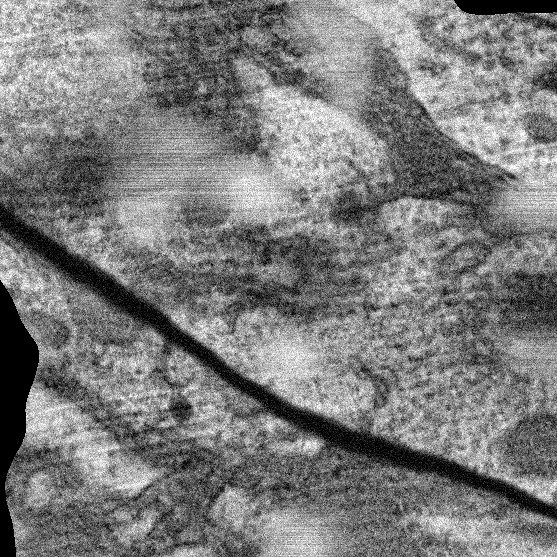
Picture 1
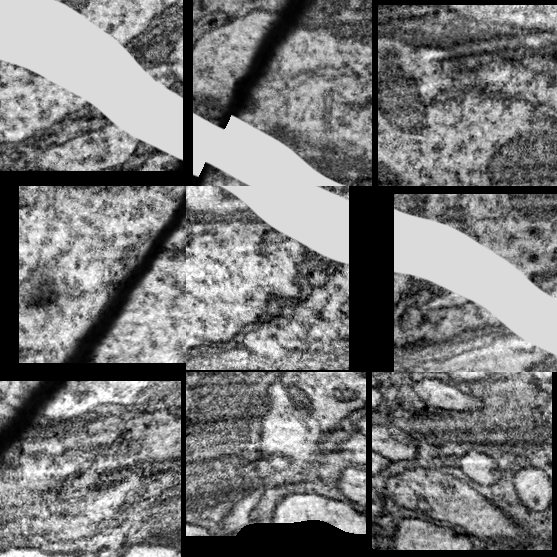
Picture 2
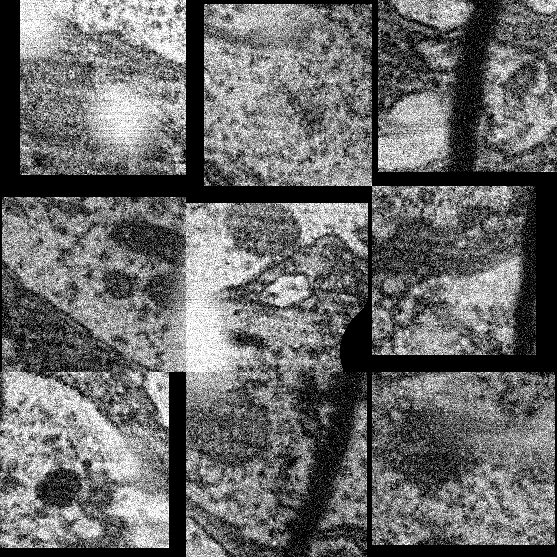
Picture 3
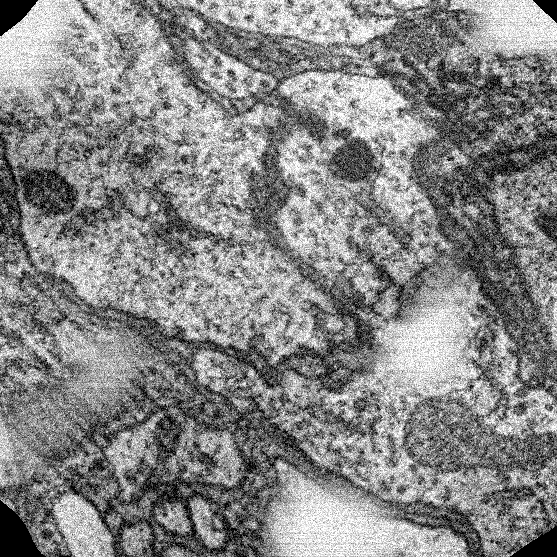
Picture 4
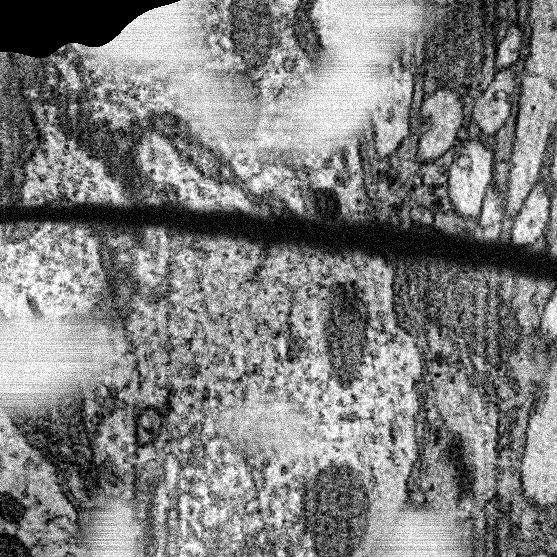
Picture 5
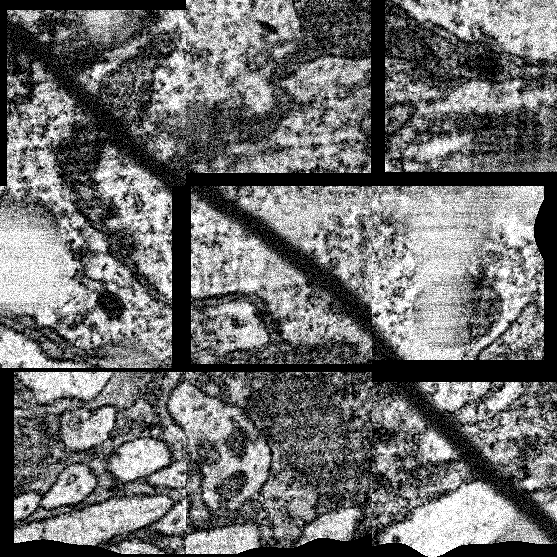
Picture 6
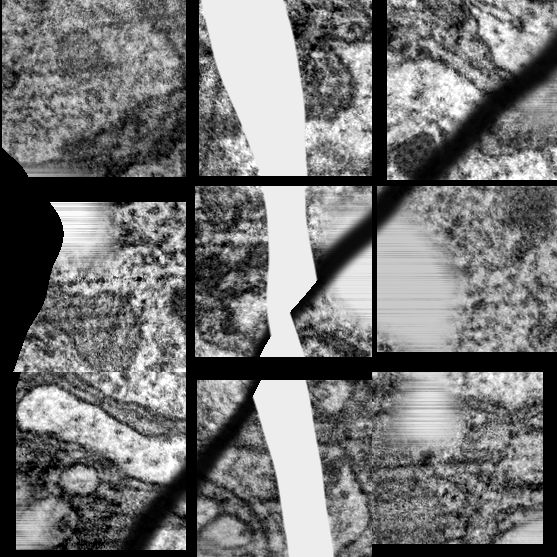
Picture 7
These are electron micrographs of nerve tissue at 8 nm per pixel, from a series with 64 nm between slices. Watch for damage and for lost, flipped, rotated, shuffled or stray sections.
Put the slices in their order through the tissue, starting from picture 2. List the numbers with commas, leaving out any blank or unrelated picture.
2, 4, 7, 3, 1, 6, 5

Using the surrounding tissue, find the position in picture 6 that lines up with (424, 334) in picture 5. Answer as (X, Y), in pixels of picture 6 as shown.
(340, 386)

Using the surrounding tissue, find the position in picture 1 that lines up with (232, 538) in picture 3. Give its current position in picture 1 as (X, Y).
(128, 426)

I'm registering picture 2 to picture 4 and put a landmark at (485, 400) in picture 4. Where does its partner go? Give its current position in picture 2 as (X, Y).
(534, 116)

